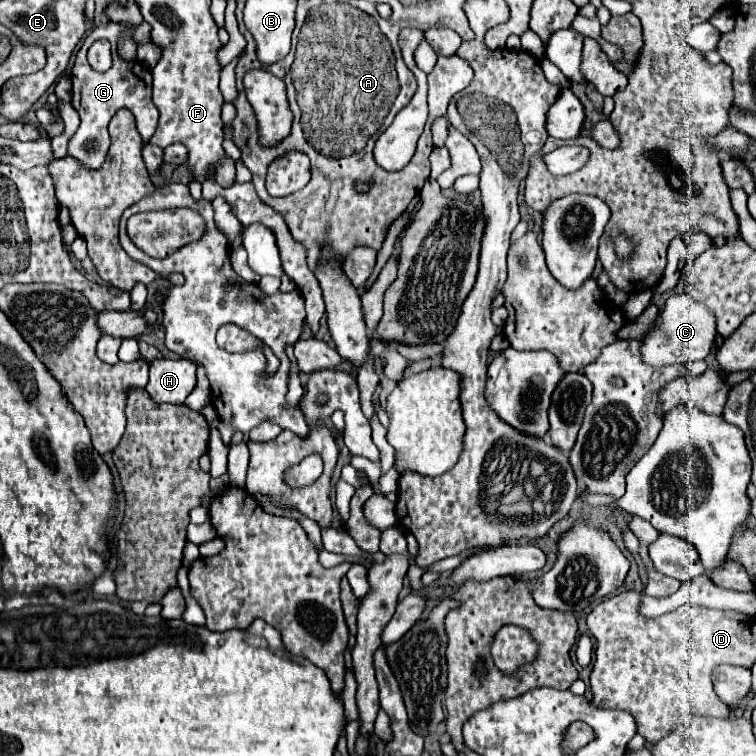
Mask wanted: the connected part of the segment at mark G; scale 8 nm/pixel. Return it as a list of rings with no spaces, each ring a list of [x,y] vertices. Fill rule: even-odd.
[[[109,22],[107,26],[97,26],[85,38],[81,50],[75,56],[75,64],[73,64],[73,70],[71,70],[71,84],[73,84],[73,100],[71,100],[71,104],[77,110],[79,118],[81,118],[81,124],[79,124],[77,132],[69,138],[67,156],[75,158],[79,162],[79,166],[83,166],[87,170],[97,170],[99,166],[103,166],[103,162],[107,158],[107,152],[109,152],[109,146],[111,146],[111,136],[107,132],[107,126],[109,126],[109,120],[113,118],[113,114],[119,108],[127,108],[127,110],[133,112],[135,122],[137,122],[137,130],[139,130],[139,134],[143,138],[143,144],[149,142],[151,134],[157,128],[159,110],[151,102],[151,86],[145,82],[143,76],[133,72],[135,62],[127,62],[127,60],[117,56],[117,40],[119,40],[119,36],[123,32],[125,32],[125,28],[121,24],[113,24],[113,22]],[[99,38],[107,38],[111,42],[111,46],[113,46],[113,66],[107,72],[97,72],[87,62],[87,50]],[[89,138],[97,142],[97,150],[95,152],[87,152],[83,148],[83,142],[89,140]]]

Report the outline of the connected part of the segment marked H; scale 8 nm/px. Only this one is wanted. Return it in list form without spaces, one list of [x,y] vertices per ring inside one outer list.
[[[187,358],[153,360],[145,390],[155,404],[183,404],[195,388],[195,364]]]

